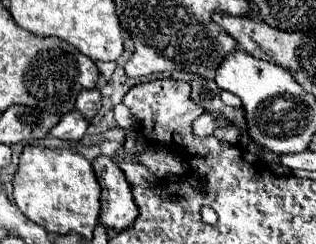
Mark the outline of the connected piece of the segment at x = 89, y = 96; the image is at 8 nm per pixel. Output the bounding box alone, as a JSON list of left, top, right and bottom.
[76,89,102,121]

